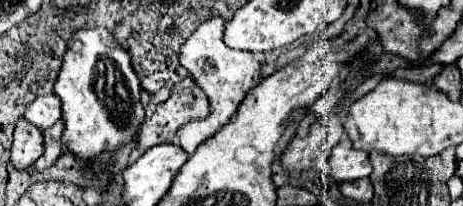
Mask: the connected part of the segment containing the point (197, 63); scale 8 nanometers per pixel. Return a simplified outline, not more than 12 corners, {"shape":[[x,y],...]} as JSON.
{"shape":[[224,18],[202,22],[180,48],[180,64],[214,100],[206,120],[184,126],[192,154],[214,136],[250,86],[260,62],[224,44]]}

